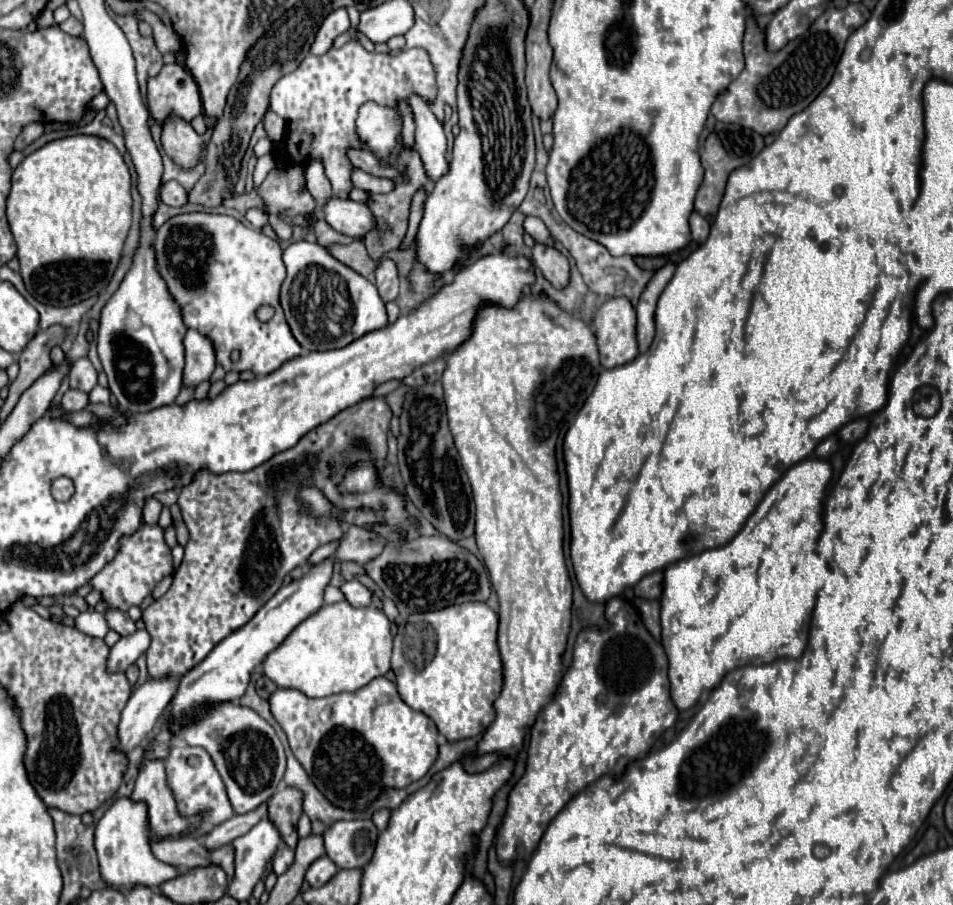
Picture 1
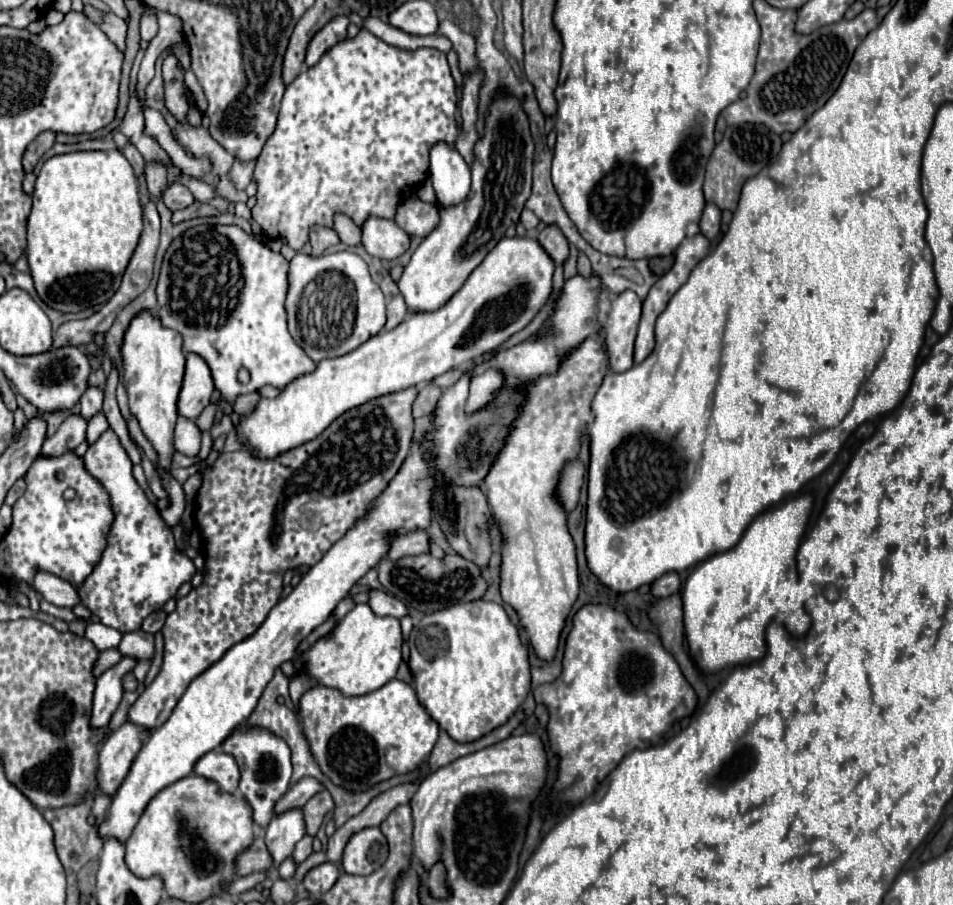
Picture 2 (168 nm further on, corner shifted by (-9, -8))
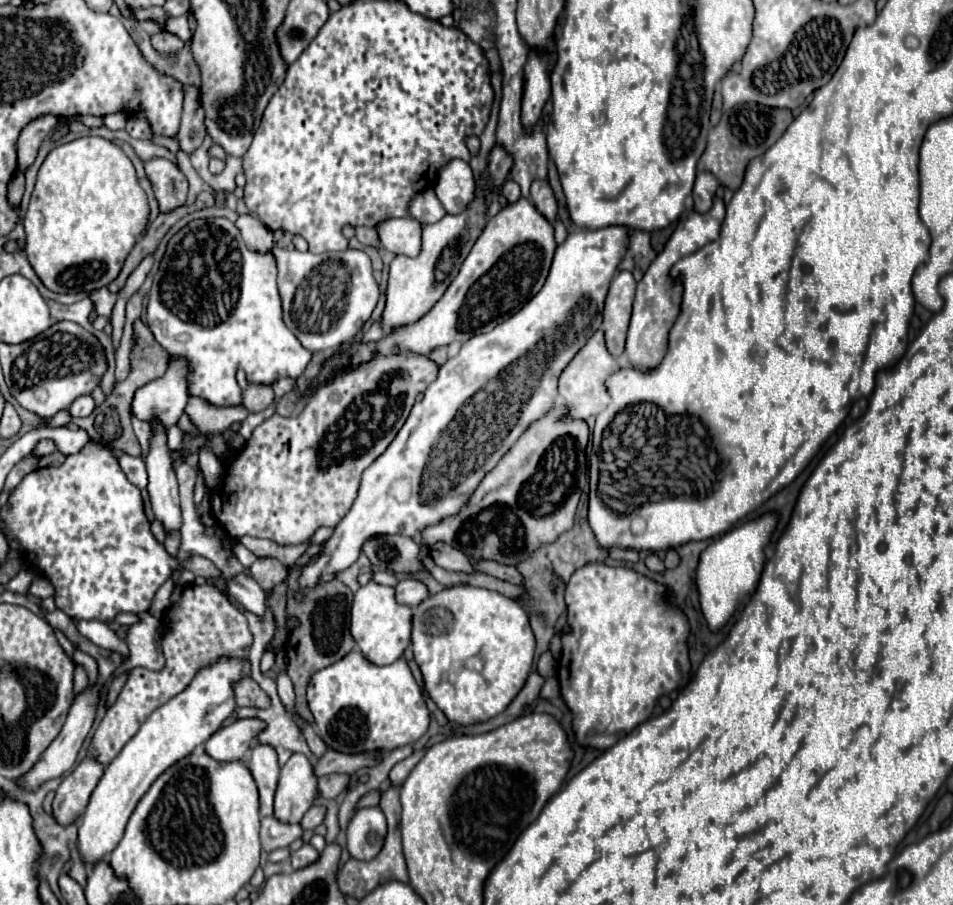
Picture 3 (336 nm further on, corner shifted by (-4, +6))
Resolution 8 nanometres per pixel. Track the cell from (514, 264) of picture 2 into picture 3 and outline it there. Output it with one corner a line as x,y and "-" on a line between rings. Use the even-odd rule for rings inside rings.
522,196
520,200
504,206
496,216
488,220
480,238
466,256
458,276
424,318
420,318
412,326
396,328
380,342
374,344
360,342
352,352
352,362
346,362
346,354
332,358
330,362
326,362
322,376
318,376
312,382
312,388
322,380
328,380
334,374
338,374
338,370
344,368
346,364
358,366
370,360
376,352
398,354
400,350
408,348
414,350
416,354
428,354
430,350
450,344
454,340
466,342
472,336
490,332
494,326
516,314
544,286
554,250
556,250
554,226
536,210
536,206
532,206
528,198

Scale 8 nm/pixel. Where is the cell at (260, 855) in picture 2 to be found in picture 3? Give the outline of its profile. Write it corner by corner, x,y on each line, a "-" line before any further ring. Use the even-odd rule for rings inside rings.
262,818
262,828
260,828
260,840
262,848
266,852
272,852
276,848
290,846
296,838
302,836
302,826
300,824
288,824
280,822
278,818

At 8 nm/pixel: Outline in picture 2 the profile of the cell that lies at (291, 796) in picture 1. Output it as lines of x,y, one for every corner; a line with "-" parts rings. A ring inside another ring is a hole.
321,790
301,810
303,810
307,834
315,836
321,822
323,822
323,818
325,818
325,814
333,810
333,798
331,798
331,794
327,790

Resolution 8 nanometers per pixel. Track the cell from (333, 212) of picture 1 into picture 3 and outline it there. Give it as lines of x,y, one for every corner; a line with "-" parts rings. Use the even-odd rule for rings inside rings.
390,218
376,226
382,248
414,258
420,254
422,224
416,218

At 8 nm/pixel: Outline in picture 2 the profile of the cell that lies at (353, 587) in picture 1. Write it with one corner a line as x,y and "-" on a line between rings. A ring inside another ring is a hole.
369,590
369,608
377,616
395,616
401,618
407,614
407,608
403,602
399,602
395,596
385,594
383,590

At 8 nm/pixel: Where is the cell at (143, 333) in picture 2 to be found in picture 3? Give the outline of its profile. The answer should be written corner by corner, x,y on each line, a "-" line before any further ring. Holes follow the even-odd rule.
162,424
152,426
152,446
146,456
148,468
148,494
152,500
152,510
156,520
162,522
164,532
176,532
182,526
180,502
178,502
178,482
172,470
172,456
166,446
166,430

